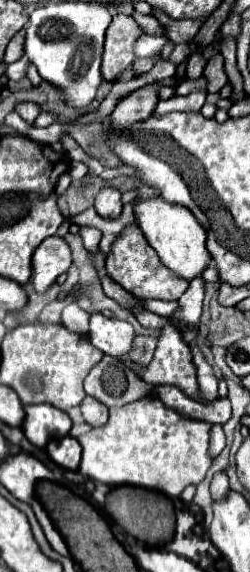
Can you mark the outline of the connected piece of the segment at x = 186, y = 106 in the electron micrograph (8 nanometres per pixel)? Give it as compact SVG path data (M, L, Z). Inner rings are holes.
M194 90L188 96L174 96L174 98L158 102L152 114L162 116L162 114L168 114L168 112L194 112L194 110L200 112L204 100L206 100L206 92Z

